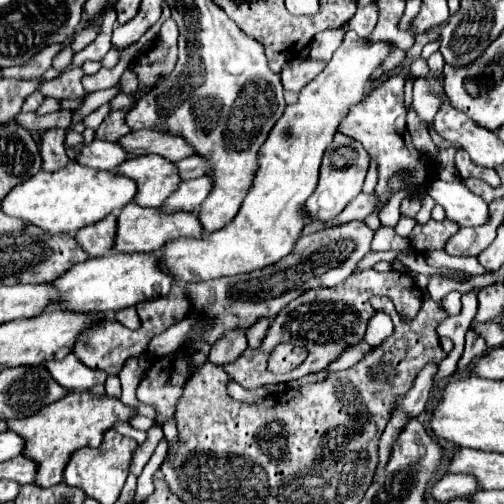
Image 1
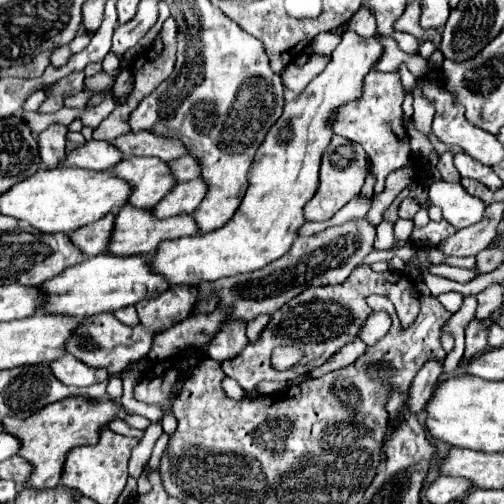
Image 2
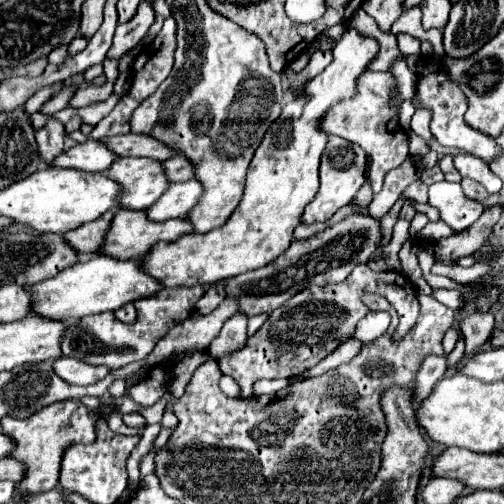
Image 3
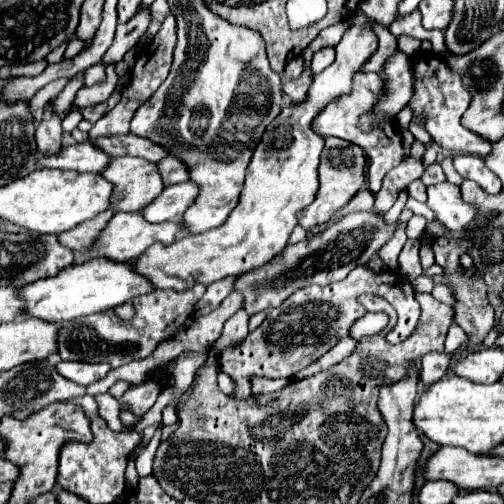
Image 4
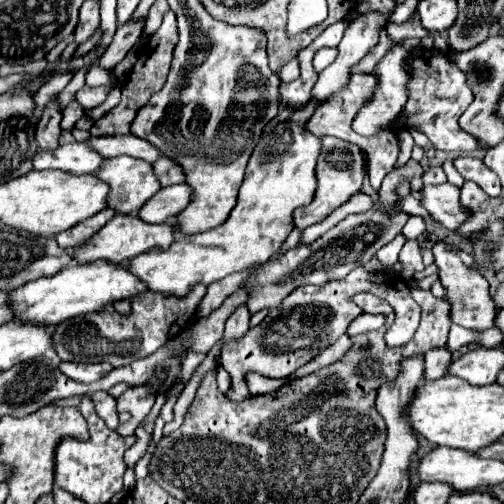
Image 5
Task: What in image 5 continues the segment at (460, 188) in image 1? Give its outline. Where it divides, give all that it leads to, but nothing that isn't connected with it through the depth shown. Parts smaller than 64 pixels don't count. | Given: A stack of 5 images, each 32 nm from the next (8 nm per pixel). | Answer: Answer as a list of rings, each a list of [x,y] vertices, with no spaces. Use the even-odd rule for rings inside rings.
[[[450,182],[438,186],[424,186],[422,194],[422,204],[430,212],[432,220],[440,222],[450,232],[458,230],[472,216],[472,212],[460,202],[460,188]]]

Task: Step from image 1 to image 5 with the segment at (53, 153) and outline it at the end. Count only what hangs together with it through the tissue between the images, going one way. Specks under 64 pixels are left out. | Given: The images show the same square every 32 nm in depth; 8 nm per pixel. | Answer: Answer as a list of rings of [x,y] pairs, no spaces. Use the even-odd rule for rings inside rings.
[[[50,100],[44,108],[44,114],[36,126],[36,142],[38,148],[42,150],[56,150],[60,146],[60,120],[62,120],[62,112],[58,108],[56,100]]]

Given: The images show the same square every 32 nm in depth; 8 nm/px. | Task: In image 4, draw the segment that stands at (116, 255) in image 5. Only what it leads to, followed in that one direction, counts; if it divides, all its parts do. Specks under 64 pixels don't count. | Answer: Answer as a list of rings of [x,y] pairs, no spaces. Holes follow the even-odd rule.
[[[116,212],[112,216],[112,220],[108,222],[108,228],[100,234],[100,240],[94,244],[94,248],[90,248],[86,254],[90,258],[96,256],[104,256],[116,262],[132,262],[136,258],[140,258],[154,242],[162,242],[162,244],[172,244],[172,240],[176,240],[176,236],[186,230],[186,226],[182,222],[162,222],[162,224],[152,224],[148,220],[144,220],[144,216],[140,212]]]

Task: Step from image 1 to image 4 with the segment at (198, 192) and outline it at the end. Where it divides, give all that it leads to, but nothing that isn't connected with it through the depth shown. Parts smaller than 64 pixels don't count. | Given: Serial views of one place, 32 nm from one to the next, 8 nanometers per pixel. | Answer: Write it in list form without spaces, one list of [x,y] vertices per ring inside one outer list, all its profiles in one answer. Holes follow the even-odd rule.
[[[192,180],[182,182],[182,184],[166,186],[164,192],[148,208],[144,208],[142,214],[148,222],[182,220],[184,212],[196,202],[198,192],[200,192],[200,188]]]

